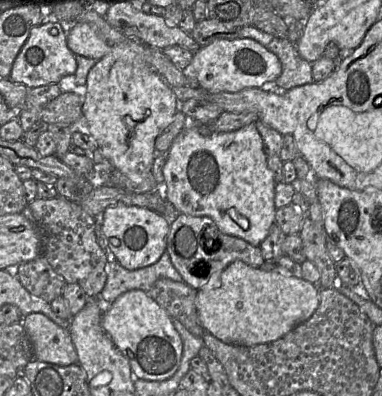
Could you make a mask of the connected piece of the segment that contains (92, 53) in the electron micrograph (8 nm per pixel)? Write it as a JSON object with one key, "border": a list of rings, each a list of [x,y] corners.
{"border":[[[77,22],[67,35],[67,46],[74,55],[100,60],[111,50],[90,24]]]}

